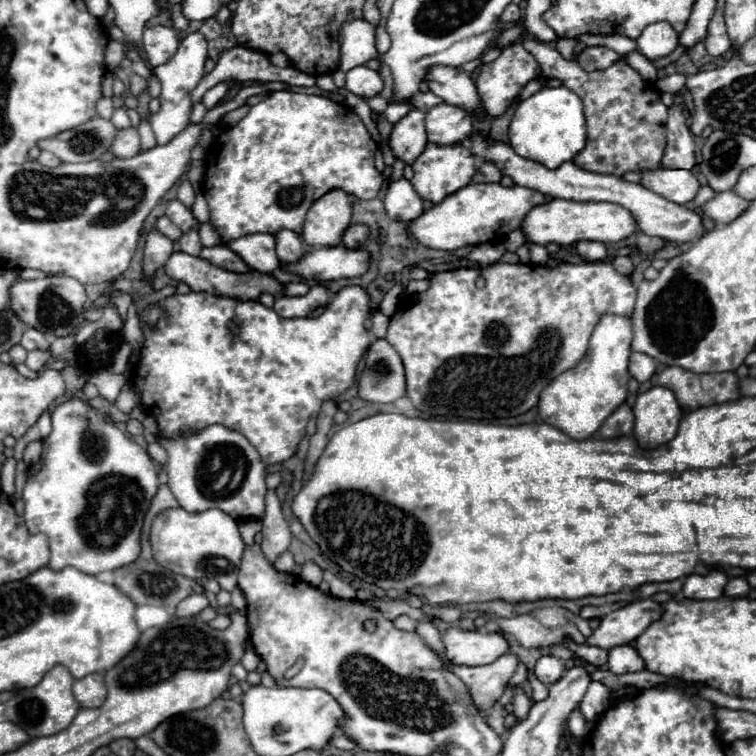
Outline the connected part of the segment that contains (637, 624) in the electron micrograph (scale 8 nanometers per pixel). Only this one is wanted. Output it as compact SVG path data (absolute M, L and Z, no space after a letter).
M639 599L633 601L607 617L601 619L601 625L587 639L589 645L599 645L603 649L611 649L615 645L633 643L647 625L657 621L663 615L663 605L655 599Z

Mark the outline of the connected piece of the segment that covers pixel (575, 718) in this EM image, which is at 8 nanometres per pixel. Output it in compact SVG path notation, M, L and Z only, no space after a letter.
M579 707L569 715L569 731L571 731L571 735L577 737L577 739L585 737L585 717L583 717L583 713L579 711Z

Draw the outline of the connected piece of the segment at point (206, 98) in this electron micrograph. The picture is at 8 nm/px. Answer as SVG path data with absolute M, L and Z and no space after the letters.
M229 81L229 83L219 83L219 85L215 85L213 89L209 89L209 91L203 95L203 105L205 105L207 109L213 109L215 105L219 105L219 101L225 97L229 85L231 85L231 81Z

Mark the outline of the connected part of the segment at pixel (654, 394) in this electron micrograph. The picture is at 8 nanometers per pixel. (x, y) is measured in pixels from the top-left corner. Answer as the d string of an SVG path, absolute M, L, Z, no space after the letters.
M653 387L641 393L633 405L633 413L633 437L641 449L657 449L671 441L683 417L675 395L665 387Z

